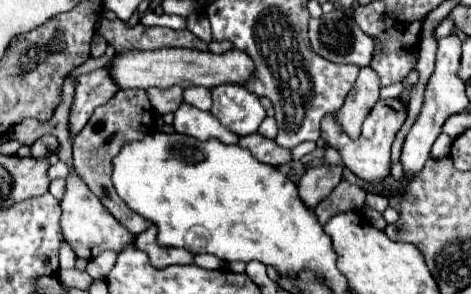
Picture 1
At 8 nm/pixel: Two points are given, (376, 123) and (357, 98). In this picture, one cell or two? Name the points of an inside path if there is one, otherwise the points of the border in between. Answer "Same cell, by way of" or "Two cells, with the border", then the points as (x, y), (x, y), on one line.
Two cells, with the border (334, 113), (334, 121), (349, 135), (349, 138), (359, 139), (362, 134), (364, 121), (372, 113), (373, 108), (380, 99)

